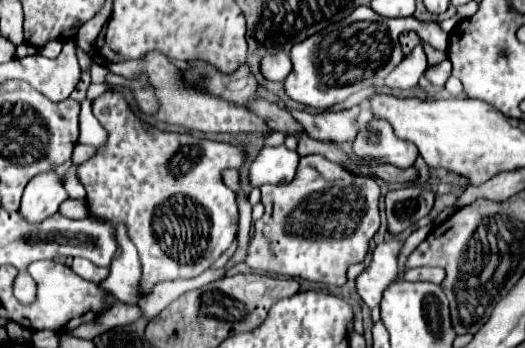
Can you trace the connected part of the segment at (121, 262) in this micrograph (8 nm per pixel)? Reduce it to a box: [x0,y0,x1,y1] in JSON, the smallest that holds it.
[101,223,141,305]

